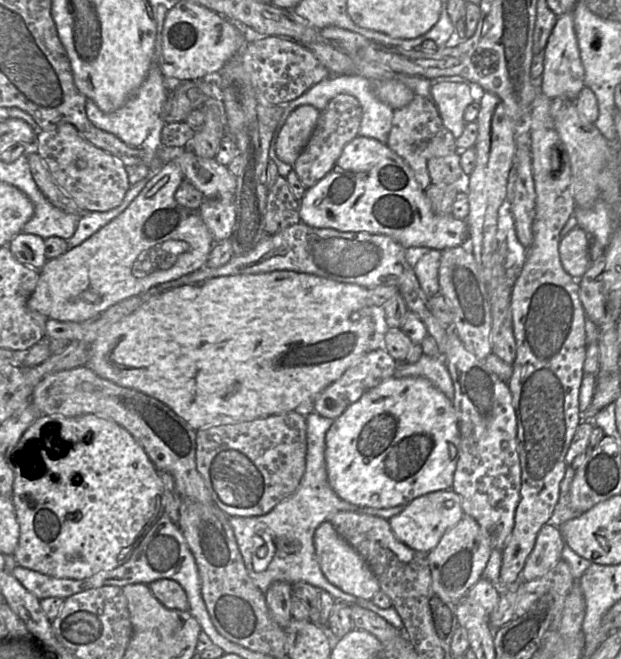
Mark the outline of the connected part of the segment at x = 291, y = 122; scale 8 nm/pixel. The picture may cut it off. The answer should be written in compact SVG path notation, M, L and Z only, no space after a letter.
M302 105L291 113L276 143L280 160L294 165L314 131L319 115L320 111L311 105Z

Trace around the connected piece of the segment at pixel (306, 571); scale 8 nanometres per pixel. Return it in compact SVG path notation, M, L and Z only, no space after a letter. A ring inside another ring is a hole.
M311 406L306 410L302 410L302 414L306 416L307 425L306 467L297 489L264 515L229 517L229 522L233 530L238 549L242 555L247 573L253 583L263 593L266 593L269 586L276 581L284 581L290 584L295 582L306 582L319 590L324 590L330 593L336 601L343 601L346 604L357 604L376 613L396 628L404 630L403 621L395 608L379 608L373 604L371 600L366 600L348 594L327 580L316 557L314 533L321 523L329 522L333 515L339 511L351 511L389 520L393 516L399 514L405 506L372 508L354 505L339 498L328 483L325 462L325 435L334 419L319 415L315 411L312 411ZM266 540L273 541L275 545L275 552L264 570L255 571L253 568L254 553L256 550L260 549L260 553L257 555L258 558L263 559L267 556L267 546L263 546L265 545Z

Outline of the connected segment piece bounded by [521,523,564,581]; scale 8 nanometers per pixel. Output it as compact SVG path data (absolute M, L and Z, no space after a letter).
M546 523L537 534L533 550L526 559L521 581L535 580L562 559L564 539L559 528Z

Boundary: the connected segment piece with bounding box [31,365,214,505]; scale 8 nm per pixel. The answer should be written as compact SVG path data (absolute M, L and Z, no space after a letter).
M84 365L45 376L34 388L31 403L43 415L78 417L91 413L115 421L133 435L158 471L165 471L173 476L182 498L214 505L196 468L196 431L161 401L104 379L88 365Z

